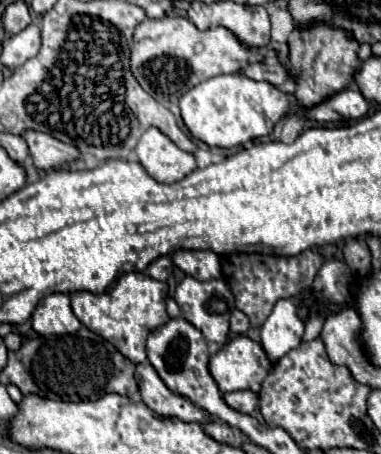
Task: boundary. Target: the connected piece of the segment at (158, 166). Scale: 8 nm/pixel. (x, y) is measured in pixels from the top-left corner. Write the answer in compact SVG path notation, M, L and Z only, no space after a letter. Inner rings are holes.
M156 127L144 131L136 145L136 155L148 175L160 183L176 183L196 169L194 155L182 151Z

